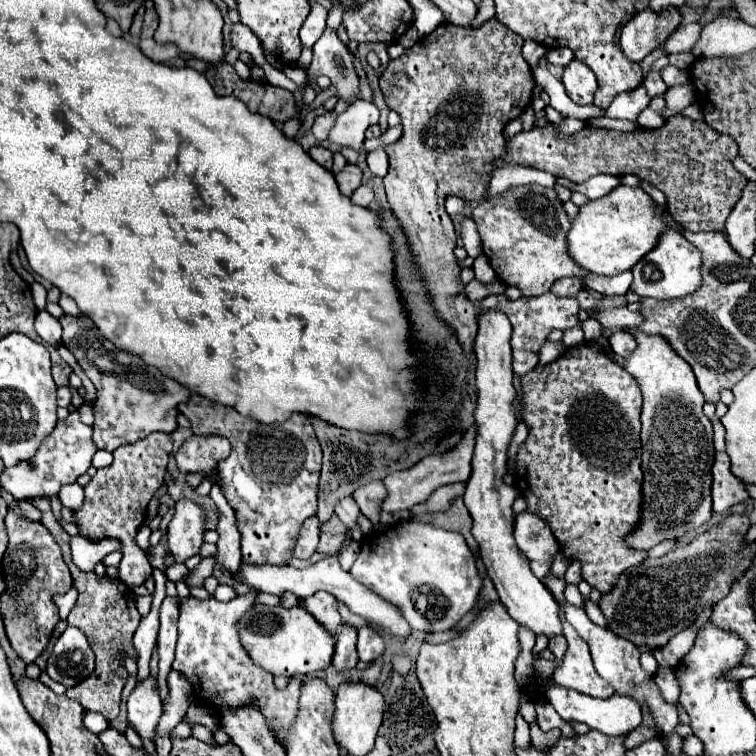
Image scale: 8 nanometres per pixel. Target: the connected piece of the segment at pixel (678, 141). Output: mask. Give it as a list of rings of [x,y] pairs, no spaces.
[[[674,115],[666,119],[666,123],[660,129],[652,131],[634,131],[634,133],[620,133],[612,129],[598,129],[598,127],[584,127],[580,133],[574,133],[570,137],[562,137],[558,129],[548,123],[546,127],[536,127],[530,131],[522,131],[512,137],[508,149],[506,149],[506,163],[526,163],[530,167],[538,167],[540,171],[552,173],[552,175],[564,175],[576,183],[582,183],[598,173],[608,173],[614,177],[622,175],[638,175],[640,179],[646,179],[654,187],[658,187],[666,199],[668,199],[668,213],[684,225],[688,231],[722,231],[728,215],[736,207],[738,199],[742,197],[742,189],[746,185],[746,177],[738,173],[732,165],[734,157],[738,155],[738,147],[732,141],[732,137],[722,135],[708,127],[704,121],[692,121],[684,115]]]

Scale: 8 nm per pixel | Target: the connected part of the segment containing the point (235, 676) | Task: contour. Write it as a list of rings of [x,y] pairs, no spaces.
[[[254,593],[238,595],[228,603],[220,603],[216,599],[182,599],[180,601],[180,619],[178,619],[178,645],[174,669],[180,671],[194,687],[194,697],[204,697],[208,705],[214,705],[216,711],[224,709],[240,709],[244,705],[256,703],[268,721],[268,729],[274,733],[278,743],[284,745],[280,731],[292,727],[292,721],[298,715],[298,697],[300,697],[300,679],[290,679],[284,689],[274,685],[274,679],[268,671],[252,665],[244,647],[240,647],[238,639],[238,619],[254,607]]]

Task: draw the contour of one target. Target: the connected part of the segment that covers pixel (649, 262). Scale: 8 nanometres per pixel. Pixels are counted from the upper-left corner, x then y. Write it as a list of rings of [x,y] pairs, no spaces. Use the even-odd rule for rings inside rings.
[[[668,229],[666,233],[662,233],[656,249],[650,251],[648,255],[644,255],[638,261],[638,265],[632,267],[634,281],[630,285],[630,291],[634,291],[638,297],[652,297],[652,299],[660,299],[660,301],[686,297],[686,295],[698,291],[698,287],[702,285],[700,265],[702,265],[700,251],[690,241],[686,241],[678,231]]]

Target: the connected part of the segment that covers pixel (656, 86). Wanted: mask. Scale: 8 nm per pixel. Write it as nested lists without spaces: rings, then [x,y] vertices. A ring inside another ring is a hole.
[[[660,57],[660,59],[652,65],[650,73],[646,75],[644,87],[646,87],[646,91],[648,91],[650,97],[656,97],[656,95],[664,95],[664,93],[666,93],[668,87],[664,85],[664,81],[662,81],[662,77],[660,77],[660,71],[662,71],[666,65],[668,65],[668,57]]]

